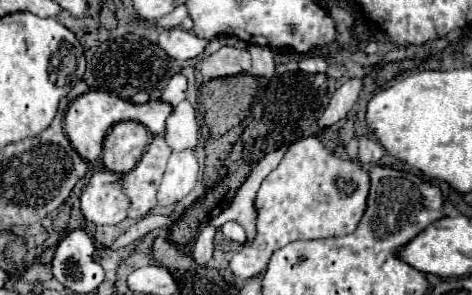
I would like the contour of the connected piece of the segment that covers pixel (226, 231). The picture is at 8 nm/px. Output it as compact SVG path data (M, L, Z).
M229 221L229 223L225 223L223 225L223 235L227 237L227 239L231 239L231 241L237 241L237 243L245 243L245 231L243 231L243 227L239 225L239 223L235 223L235 221Z

